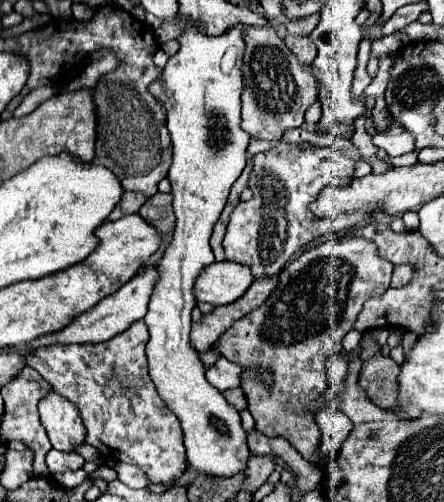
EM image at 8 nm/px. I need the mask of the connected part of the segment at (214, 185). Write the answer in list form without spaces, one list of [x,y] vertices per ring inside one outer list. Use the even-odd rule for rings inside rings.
[[[182,19],[182,35],[176,39],[180,49],[168,59],[158,81],[150,85],[152,97],[158,97],[168,111],[168,131],[174,145],[174,161],[168,179],[174,195],[176,229],[174,241],[158,263],[160,279],[154,285],[144,317],[150,329],[146,355],[150,377],[160,397],[182,425],[190,467],[218,479],[244,473],[250,449],[238,411],[204,377],[200,353],[190,345],[190,313],[196,307],[194,283],[200,273],[214,263],[210,247],[212,227],[228,201],[234,181],[246,165],[250,135],[240,127],[240,97],[246,89],[242,71],[242,57],[246,51],[244,31],[246,25],[238,23],[222,35],[206,35],[198,29],[196,21]]]

